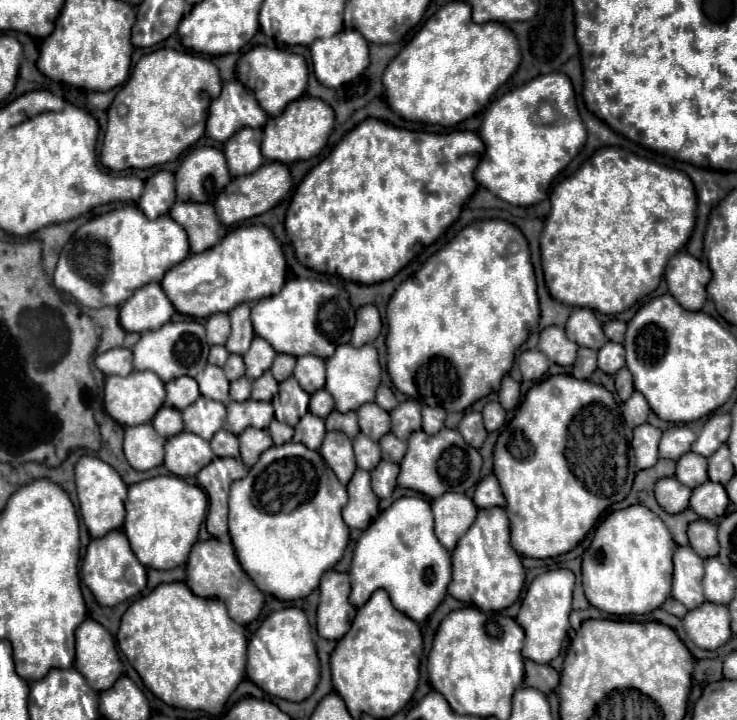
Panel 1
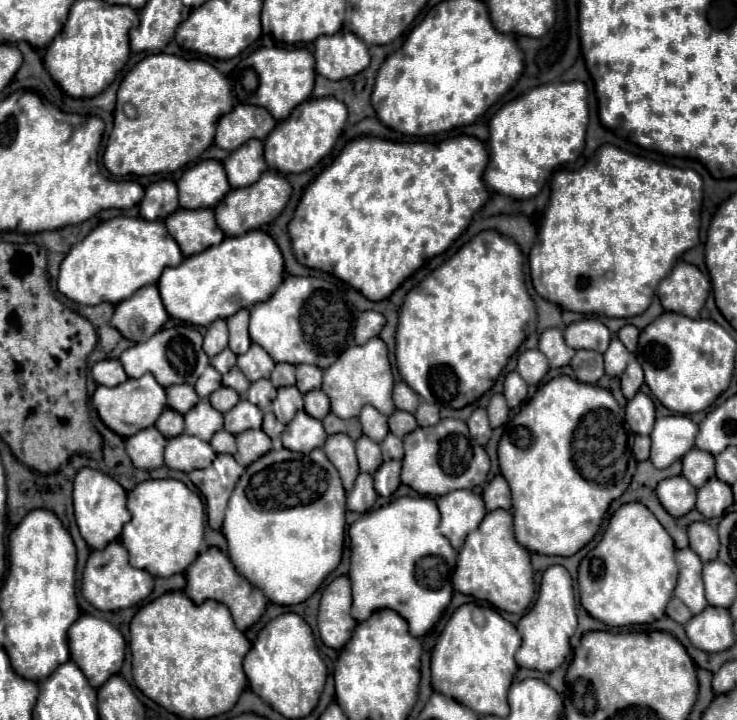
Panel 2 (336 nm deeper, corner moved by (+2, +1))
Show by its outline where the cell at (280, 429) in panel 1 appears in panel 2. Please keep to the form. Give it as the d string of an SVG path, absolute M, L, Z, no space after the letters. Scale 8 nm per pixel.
M266 411L264 413L264 423L262 423L262 429L264 429L264 433L274 441L274 445L276 445L276 449L280 449L280 435L282 435L282 429L284 429L284 425L274 417L274 413L272 411Z

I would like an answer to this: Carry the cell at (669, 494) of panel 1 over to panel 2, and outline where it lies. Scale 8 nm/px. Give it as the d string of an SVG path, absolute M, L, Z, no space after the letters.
M682 475L660 481L656 487L656 495L662 507L672 517L686 515L690 509L694 509L694 503L696 503L696 489Z

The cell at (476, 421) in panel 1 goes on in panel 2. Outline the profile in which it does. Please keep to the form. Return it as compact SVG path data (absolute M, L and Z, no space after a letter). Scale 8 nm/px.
M478 407L470 419L468 419L468 427L470 427L470 435L474 437L474 441L478 441L478 445L486 445L490 435L492 435L492 427L488 423L488 417L486 417L486 409Z

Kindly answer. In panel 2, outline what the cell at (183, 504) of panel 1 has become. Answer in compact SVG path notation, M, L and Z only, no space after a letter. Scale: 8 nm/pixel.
M150 479L138 483L128 493L128 511L132 519L122 529L122 545L128 549L130 565L148 571L154 577L184 573L198 557L204 545L204 505L182 481Z

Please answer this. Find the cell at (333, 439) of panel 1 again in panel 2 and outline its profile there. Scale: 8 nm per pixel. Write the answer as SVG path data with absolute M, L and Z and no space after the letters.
M338 433L338 435L330 435L322 449L330 457L332 465L338 469L346 493L350 493L350 489L360 473L356 453L354 453L354 441L350 437Z

